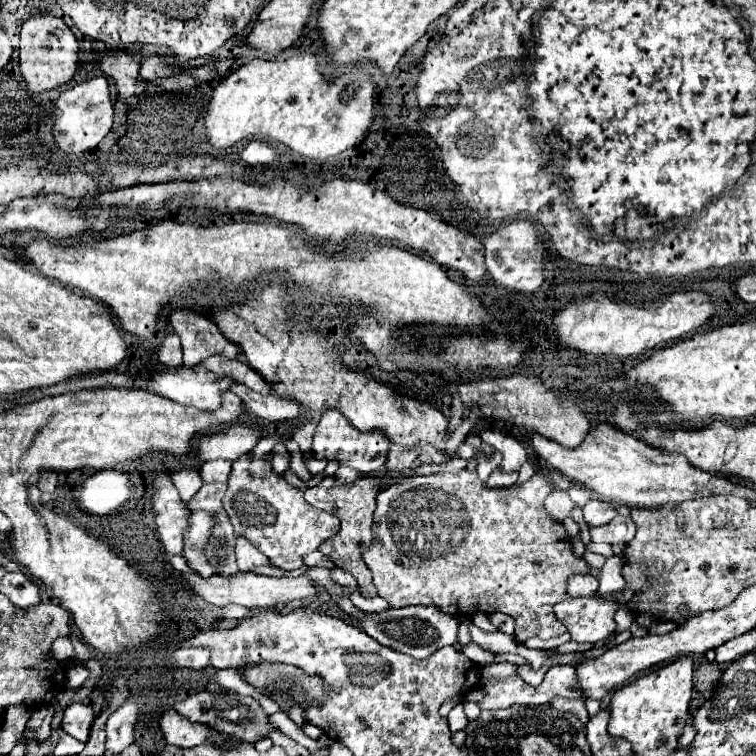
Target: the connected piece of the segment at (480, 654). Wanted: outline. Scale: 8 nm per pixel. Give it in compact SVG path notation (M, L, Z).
M469 643L467 647L463 647L463 653L465 653L471 661L475 661L475 663L479 663L479 665L489 665L489 663L495 661L495 655L483 651L483 649L481 649L479 645L475 645L475 643Z

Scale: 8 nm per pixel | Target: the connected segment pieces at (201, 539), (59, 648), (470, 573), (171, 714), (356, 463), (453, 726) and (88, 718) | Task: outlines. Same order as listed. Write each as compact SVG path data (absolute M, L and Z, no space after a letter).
M197 511L193 515L189 515L187 519L187 529L183 531L183 555L189 561L189 567L193 571L197 571L201 577L211 577L217 569L211 567L205 557L203 557L203 549L205 549L205 541L209 539L209 529L213 529L213 515L205 513L205 511Z
M57 637L51 643L51 655L57 661L73 661L75 659L75 649L71 645L69 637Z
M467 467L457 473L415 475L415 477L417 481L425 477L425 485L421 485L421 489L409 489L409 481L401 485L403 481L397 479L393 485L385 487L377 495L373 527L379 539L375 537L371 549L365 551L363 561L371 569L378 596L385 599L394 609L409 605L425 605L425 607L437 607L441 613L449 613L457 617L501 611L515 619L515 639L519 643L525 643L529 637L551 639L565 633L567 627L553 615L553 607L557 605L557 601L569 599L567 595L569 577L577 573L589 575L591 567L585 563L585 559L575 557L565 527L553 521L547 515L545 505L541 503L553 491L549 477L535 473L529 481L500 491L485 487L479 481L477 473L469 471Z
M167 709L161 715L159 727L163 731L165 741L169 745L177 745L177 747L193 747L205 739L221 741L221 735L217 731L213 731L201 723L191 723L189 719L179 715L175 709Z
M327 409L315 429L313 435L313 451L317 459L337 459L343 465L349 465L353 469L357 469L361 475L373 475L375 471L379 471L385 461L387 461L387 451L389 451L389 437L381 431L381 429L373 429L369 433L363 433L359 429L355 429L339 409Z
M459 703L459 705L455 705L455 707L451 709L447 721L449 721L449 729L451 729L451 733L457 733L457 731L465 729L465 725L467 725L467 717L465 717L465 711L463 711L463 703Z
M71 703L67 709L65 709L65 715L63 715L63 731L69 733L71 737L79 739L79 741L87 741L89 737L89 729L91 729L91 723L95 719L95 713L89 705L83 705L83 703Z

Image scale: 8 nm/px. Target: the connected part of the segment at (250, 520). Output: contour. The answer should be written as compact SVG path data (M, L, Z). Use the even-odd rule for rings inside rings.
M273 453L263 457L245 455L233 461L223 507L233 521L237 535L249 537L275 567L293 571L303 567L303 557L307 553L315 551L325 539L335 535L339 521L331 513L309 505L299 487L289 485L283 475L273 471L271 457Z

